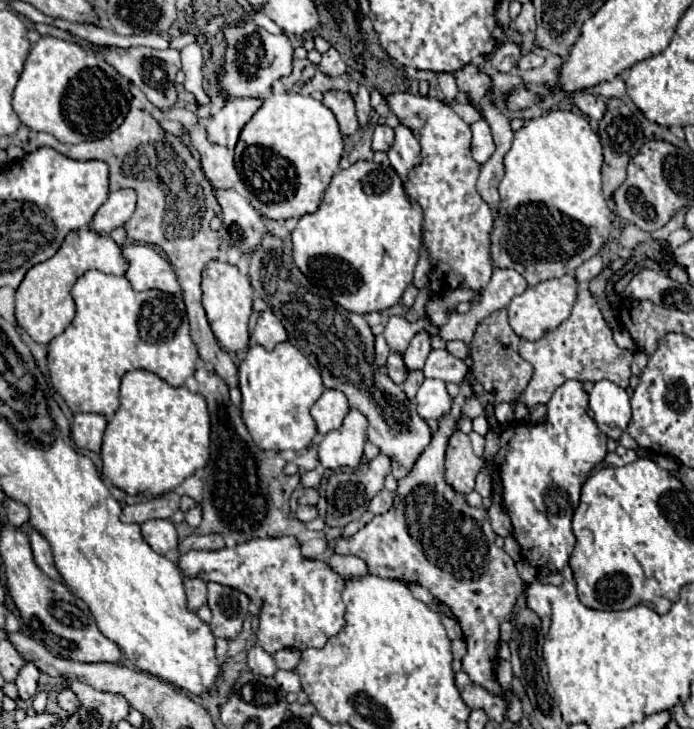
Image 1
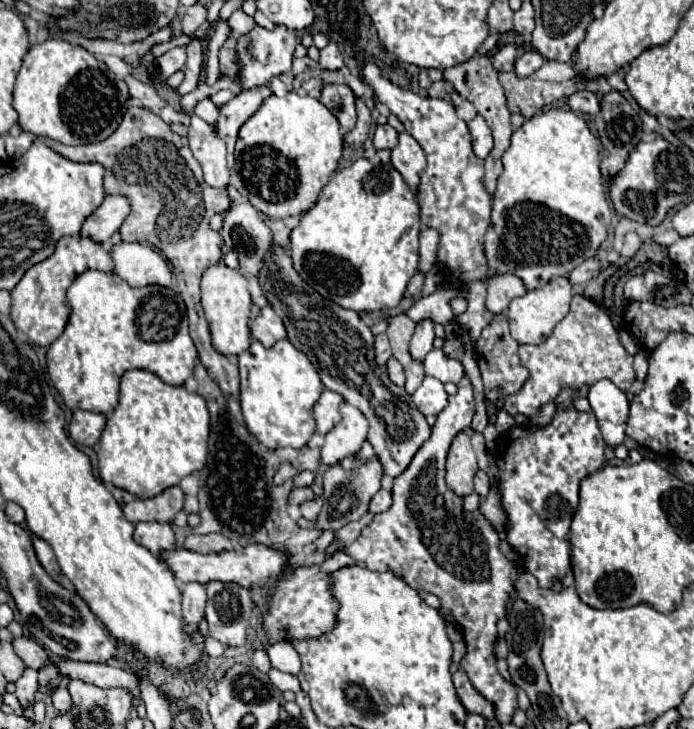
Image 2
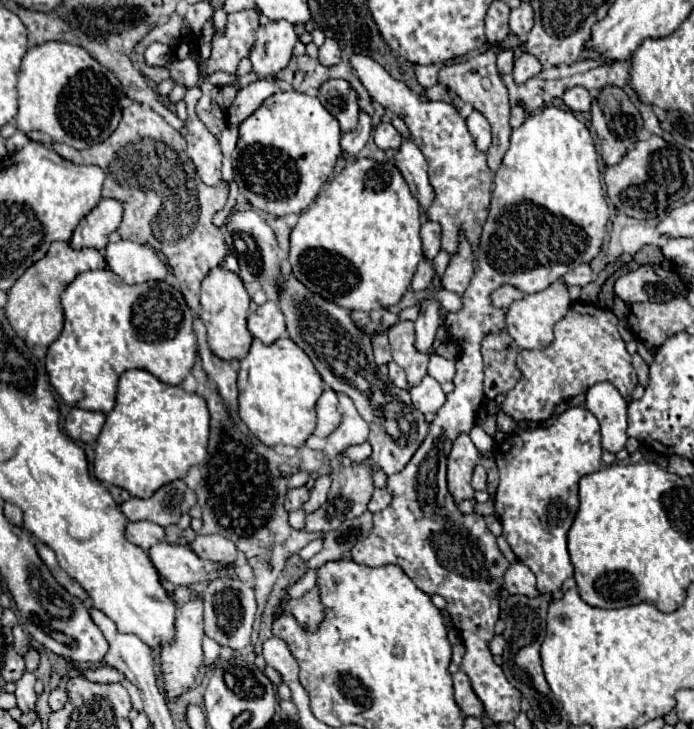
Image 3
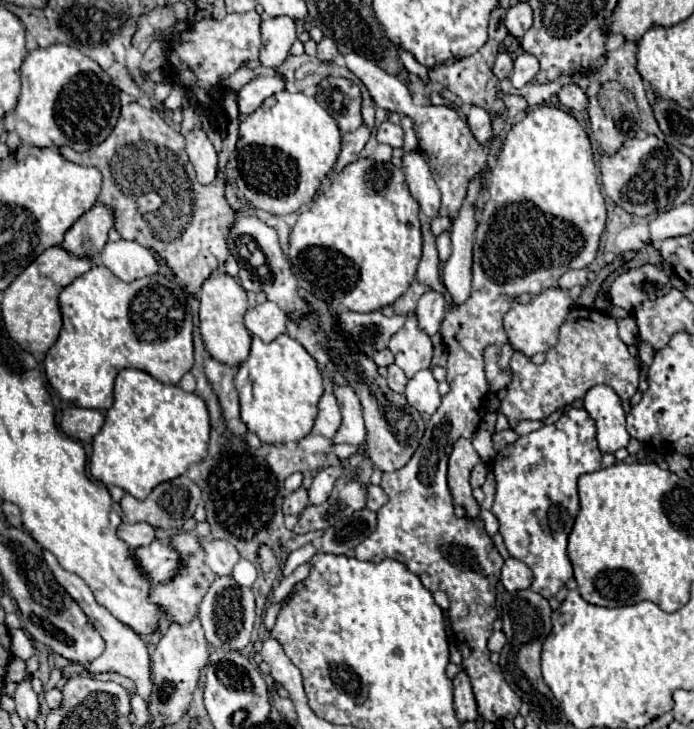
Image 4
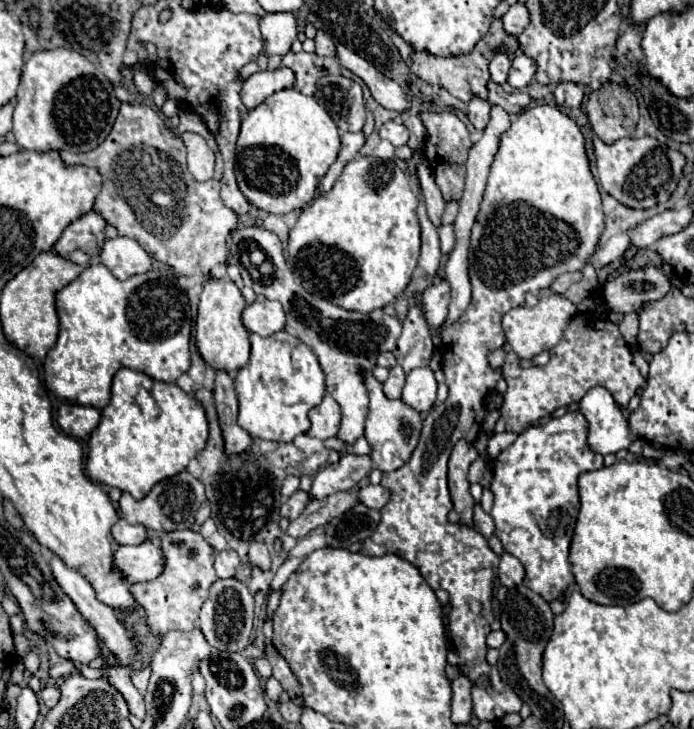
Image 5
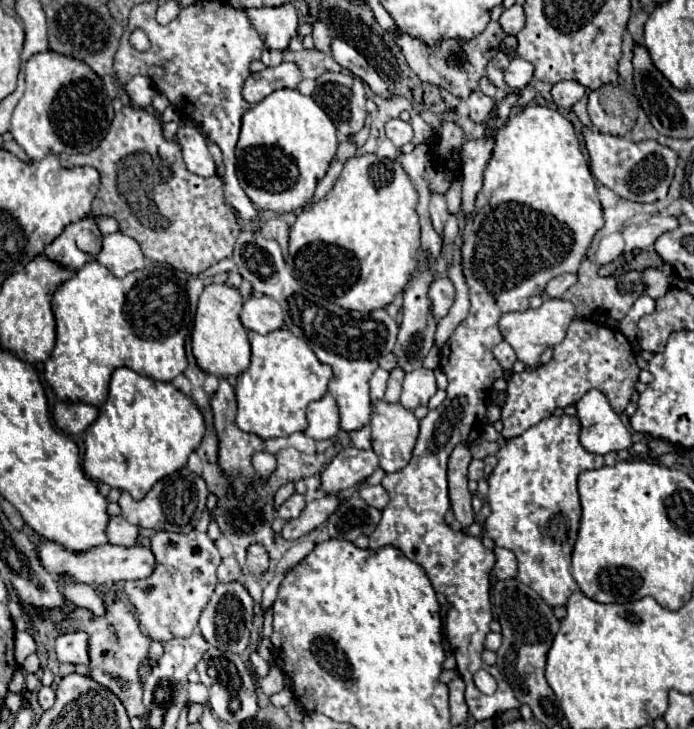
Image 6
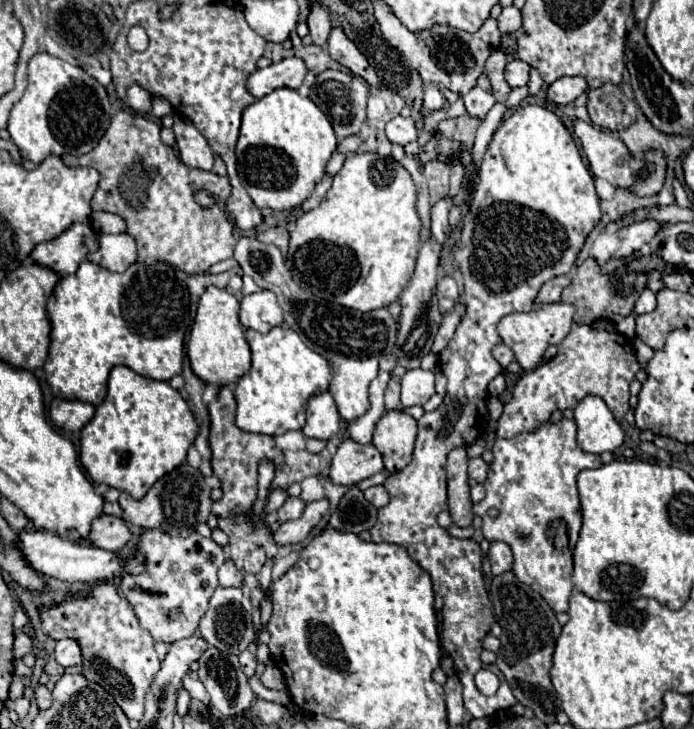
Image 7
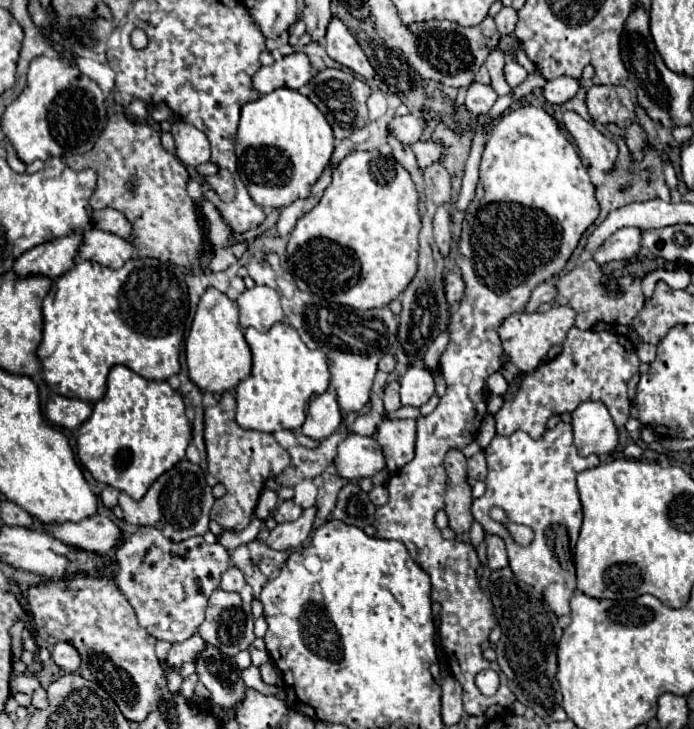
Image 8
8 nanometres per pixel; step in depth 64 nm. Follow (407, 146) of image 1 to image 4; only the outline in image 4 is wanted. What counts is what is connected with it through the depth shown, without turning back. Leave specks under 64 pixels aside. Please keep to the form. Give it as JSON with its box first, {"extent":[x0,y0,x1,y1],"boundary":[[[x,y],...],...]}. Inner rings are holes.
{"extent":[402,150,440,218],"boundary":[[[410,150],[404,154],[402,170],[404,170],[406,182],[410,186],[410,194],[418,200],[422,212],[428,218],[434,218],[438,212],[438,206],[440,206],[440,190],[436,188],[430,168],[418,150]]]}

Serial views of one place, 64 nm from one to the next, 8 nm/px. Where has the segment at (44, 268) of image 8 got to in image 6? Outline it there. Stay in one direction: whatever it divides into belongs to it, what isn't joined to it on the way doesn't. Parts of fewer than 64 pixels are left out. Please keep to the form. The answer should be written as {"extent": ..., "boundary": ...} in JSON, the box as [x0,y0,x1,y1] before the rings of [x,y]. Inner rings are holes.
{"extent":[44,216,102,270],"boundary":[[[86,216],[76,224],[68,224],[64,232],[52,244],[48,244],[44,256],[62,266],[68,266],[70,270],[80,270],[86,262],[90,262],[90,258],[94,258],[100,252],[100,248],[102,232],[98,230],[96,220],[92,216]],[[80,252],[84,252],[86,256],[82,256]]]}

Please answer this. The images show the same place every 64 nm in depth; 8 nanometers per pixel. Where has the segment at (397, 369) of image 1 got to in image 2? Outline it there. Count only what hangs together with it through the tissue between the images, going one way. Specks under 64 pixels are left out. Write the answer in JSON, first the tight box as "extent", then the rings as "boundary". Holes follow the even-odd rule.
{"extent":[386,358,404,386],"boundary":[[[390,358],[386,366],[388,366],[388,376],[390,376],[390,380],[392,380],[396,386],[404,386],[404,368],[402,368],[402,364],[400,364],[396,358]]]}

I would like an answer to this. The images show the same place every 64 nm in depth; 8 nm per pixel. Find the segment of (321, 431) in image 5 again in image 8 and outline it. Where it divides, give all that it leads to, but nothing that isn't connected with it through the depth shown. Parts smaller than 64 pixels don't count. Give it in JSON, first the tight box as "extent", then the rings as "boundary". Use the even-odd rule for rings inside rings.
{"extent":[300,390,342,440],"boundary":[[[326,390],[324,394],[310,400],[308,416],[300,432],[314,440],[326,440],[330,434],[338,430],[340,422],[342,422],[342,412],[336,402],[336,394],[332,390]]]}

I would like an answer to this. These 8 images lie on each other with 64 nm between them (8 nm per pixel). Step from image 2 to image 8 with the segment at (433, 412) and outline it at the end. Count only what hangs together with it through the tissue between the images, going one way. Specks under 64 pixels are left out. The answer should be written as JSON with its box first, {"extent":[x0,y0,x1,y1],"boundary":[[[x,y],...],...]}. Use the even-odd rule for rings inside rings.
{"extent":[400,366,434,408],"boundary":[[[410,366],[400,380],[400,398],[404,406],[420,408],[434,394],[434,378],[424,368]]]}

